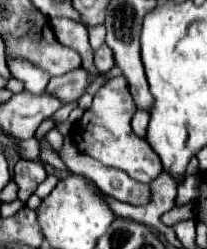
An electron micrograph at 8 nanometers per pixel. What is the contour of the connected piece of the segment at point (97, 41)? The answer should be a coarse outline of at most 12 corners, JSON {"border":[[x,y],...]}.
{"border":[[104,26],[90,28],[92,52],[104,44]]}

